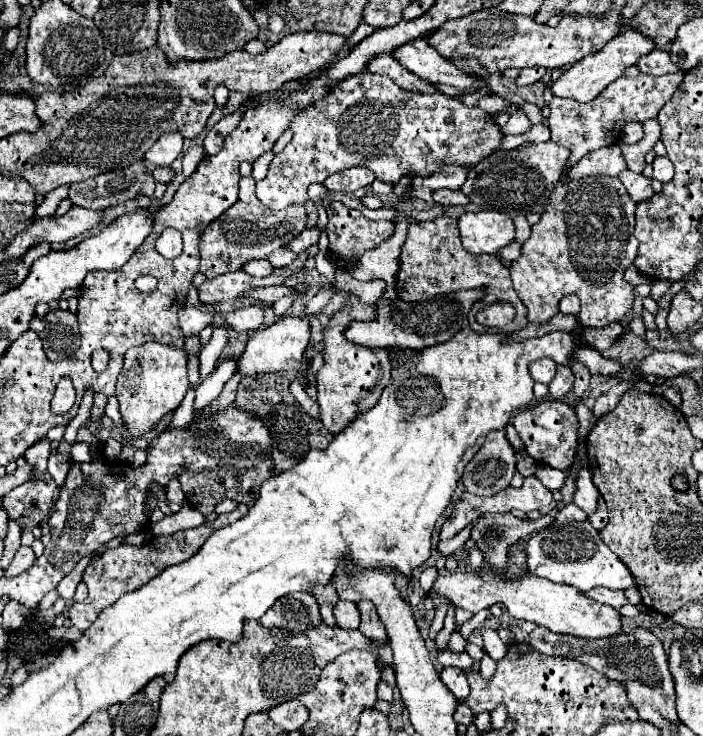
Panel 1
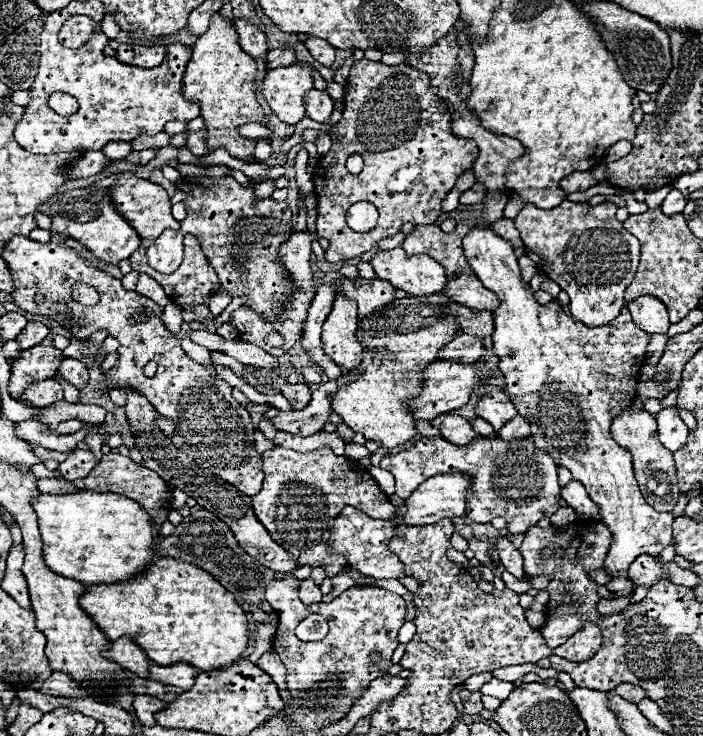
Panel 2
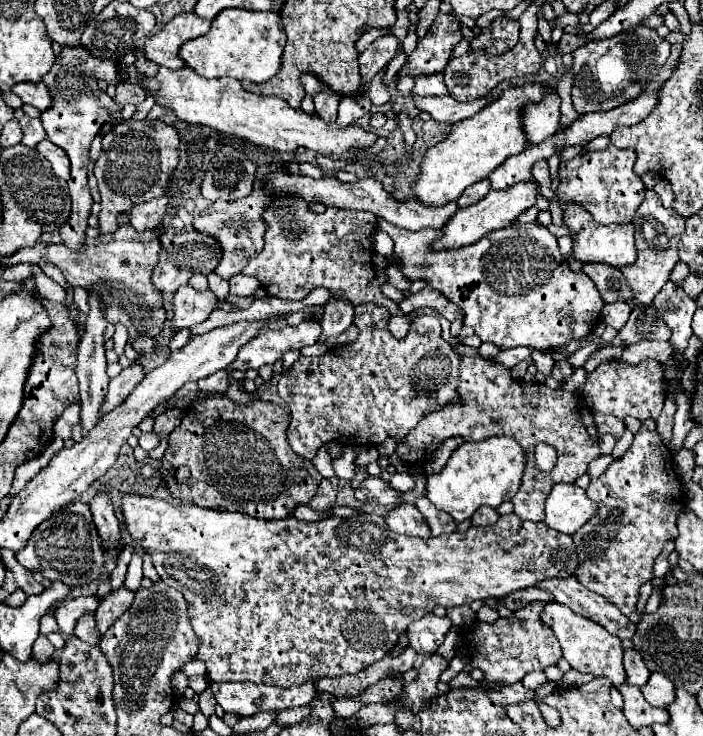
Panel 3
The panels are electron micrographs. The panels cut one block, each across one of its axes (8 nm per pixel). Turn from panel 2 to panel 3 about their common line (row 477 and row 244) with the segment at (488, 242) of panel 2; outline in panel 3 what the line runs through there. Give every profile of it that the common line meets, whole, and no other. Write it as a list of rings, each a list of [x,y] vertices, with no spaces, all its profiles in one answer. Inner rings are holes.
[[[568,202],[566,210],[564,210],[564,226],[572,232],[572,256],[582,262],[604,262],[616,268],[622,268],[626,264],[632,264],[636,260],[636,246],[634,246],[634,230],[632,224],[598,224],[592,214],[588,214],[588,210],[584,210],[584,206],[576,206],[576,202]]]

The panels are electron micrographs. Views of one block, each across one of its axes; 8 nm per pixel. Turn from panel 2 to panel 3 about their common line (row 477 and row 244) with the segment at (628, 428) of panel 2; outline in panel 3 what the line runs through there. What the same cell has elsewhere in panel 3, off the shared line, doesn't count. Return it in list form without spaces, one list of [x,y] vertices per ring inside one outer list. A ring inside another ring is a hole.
[[[646,188],[646,196],[644,196],[642,204],[638,206],[638,210],[632,218],[632,226],[636,230],[634,238],[636,238],[638,258],[636,258],[634,264],[628,264],[620,270],[628,278],[632,290],[634,290],[634,300],[632,302],[640,304],[640,306],[650,306],[652,298],[668,282],[668,274],[678,264],[676,242],[686,228],[686,218],[684,216],[680,218],[680,214],[674,208],[664,208],[662,202],[660,202],[660,196],[652,188]]]

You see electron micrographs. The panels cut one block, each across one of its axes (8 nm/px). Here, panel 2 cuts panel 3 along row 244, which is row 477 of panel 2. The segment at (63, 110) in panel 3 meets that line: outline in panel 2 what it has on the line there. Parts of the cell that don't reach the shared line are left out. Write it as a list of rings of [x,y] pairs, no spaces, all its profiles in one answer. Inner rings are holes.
[[[76,448],[74,452],[70,452],[70,456],[64,462],[60,462],[60,472],[64,478],[74,482],[74,480],[84,478],[84,474],[90,474],[96,464],[98,464],[98,460],[90,450]]]

